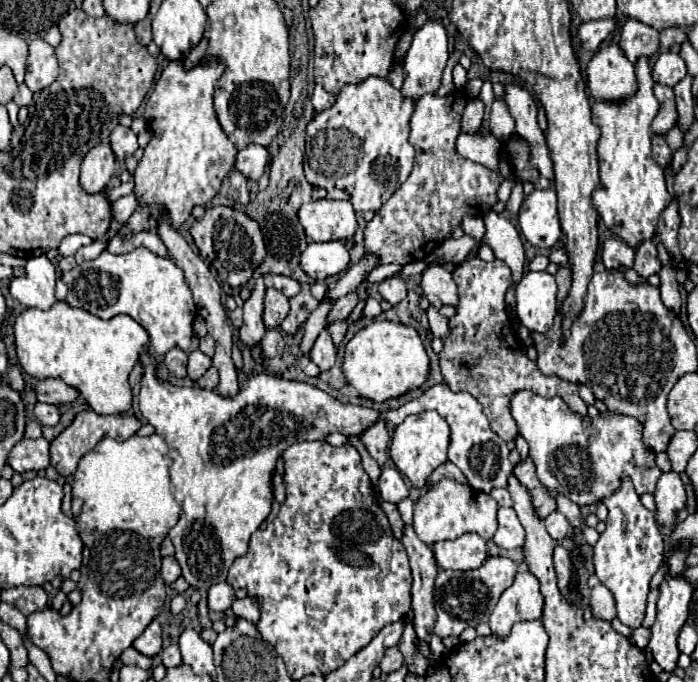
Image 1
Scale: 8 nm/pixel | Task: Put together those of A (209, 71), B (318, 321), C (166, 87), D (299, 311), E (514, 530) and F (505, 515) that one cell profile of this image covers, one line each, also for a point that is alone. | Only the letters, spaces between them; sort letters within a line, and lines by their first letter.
A C
B
D
E F

